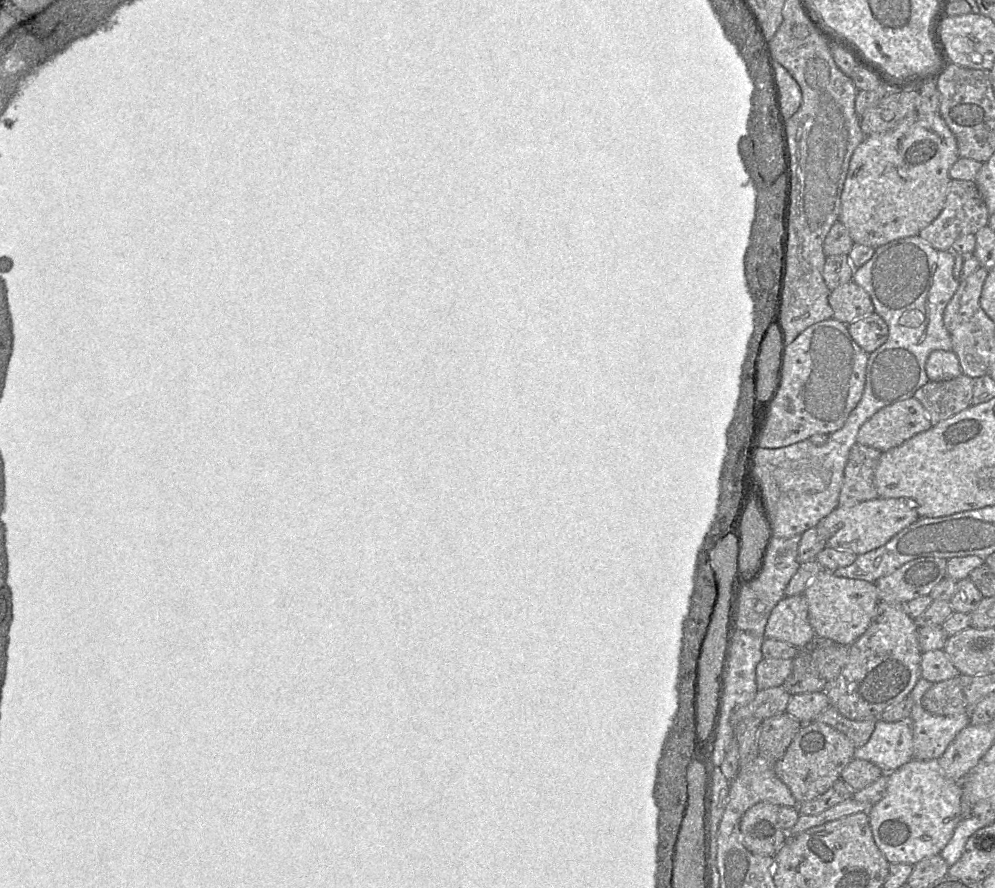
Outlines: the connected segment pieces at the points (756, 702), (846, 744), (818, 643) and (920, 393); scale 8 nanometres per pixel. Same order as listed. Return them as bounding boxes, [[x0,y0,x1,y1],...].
[[731,685,791,728],[775,721,855,803],[792,638,849,681],[913,375,974,426]]

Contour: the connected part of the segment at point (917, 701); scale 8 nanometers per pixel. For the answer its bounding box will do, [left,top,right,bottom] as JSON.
[910,677,970,759]

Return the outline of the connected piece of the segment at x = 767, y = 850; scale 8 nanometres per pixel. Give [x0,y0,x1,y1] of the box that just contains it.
[740,802,788,855]

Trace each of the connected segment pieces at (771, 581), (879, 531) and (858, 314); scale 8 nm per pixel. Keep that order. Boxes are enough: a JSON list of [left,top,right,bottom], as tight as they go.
[[734,536,800,636],[816,497,918,555],[829,280,874,325]]

